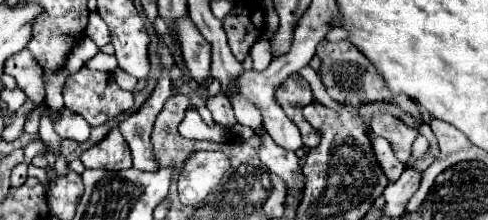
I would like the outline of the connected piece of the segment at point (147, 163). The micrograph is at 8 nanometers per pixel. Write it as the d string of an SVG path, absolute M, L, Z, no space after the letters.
M157 35L157 37L159 37L159 49L157 49L157 51L159 51L159 61L161 61L161 77L159 77L155 89L151 91L151 95L147 97L147 101L145 101L135 113L131 113L127 119L123 119L121 125L119 125L121 135L123 135L125 141L129 143L129 149L131 149L131 155L133 155L133 167L135 167L135 169L143 169L143 171L157 171L157 169L159 169L159 165L157 165L157 161L155 161L155 157L153 157L153 147L151 147L149 137L151 137L151 131L153 131L155 117L157 117L159 111L165 107L165 101L173 95L171 71L173 71L173 67L175 67L175 59L173 59L173 53L169 51L169 47L165 45L163 37L161 37L161 35Z

